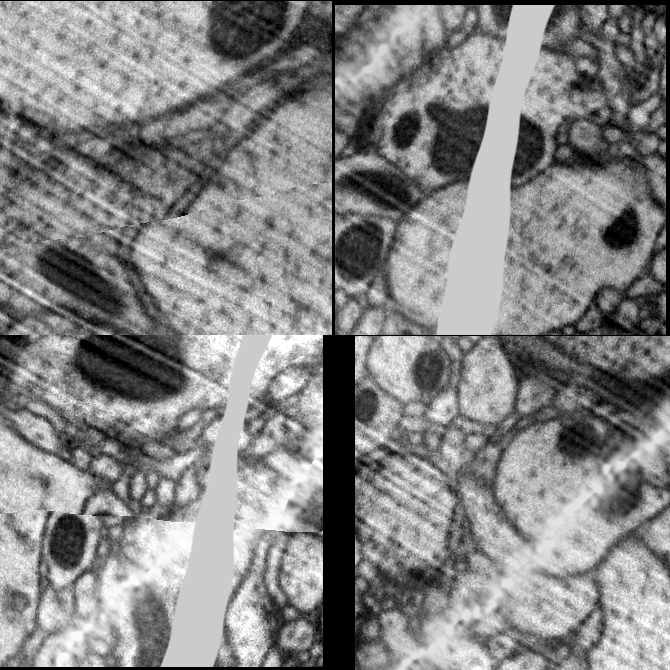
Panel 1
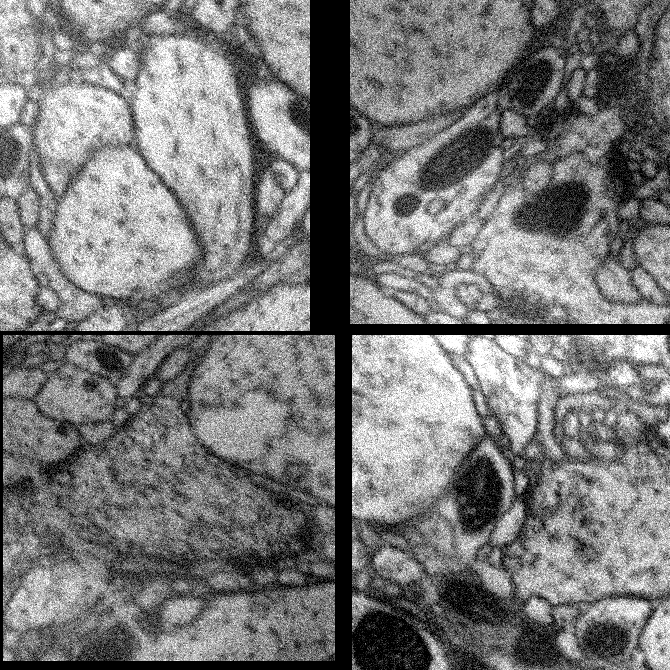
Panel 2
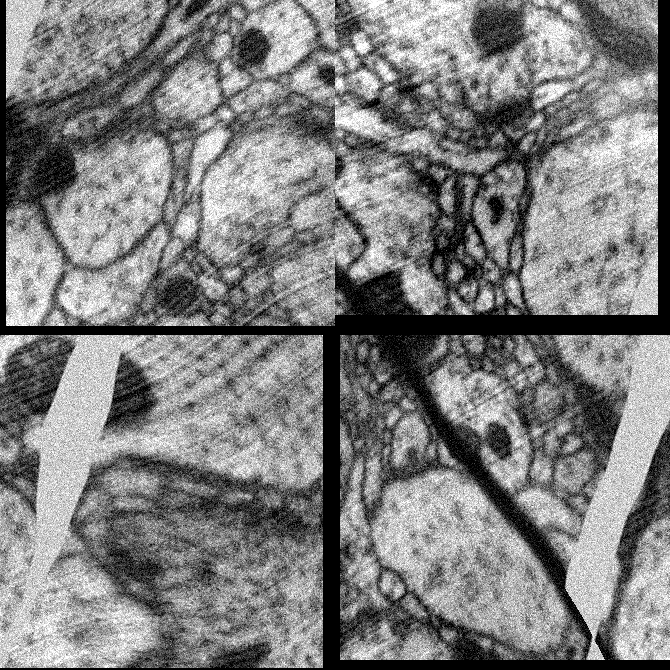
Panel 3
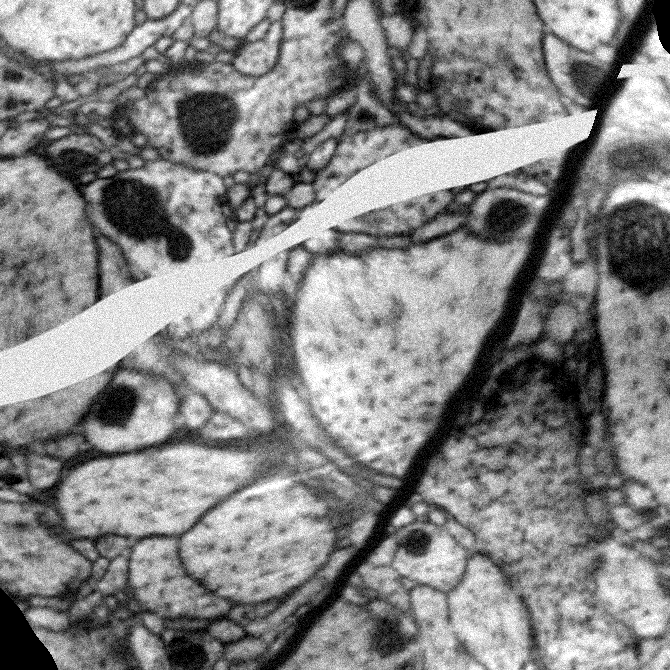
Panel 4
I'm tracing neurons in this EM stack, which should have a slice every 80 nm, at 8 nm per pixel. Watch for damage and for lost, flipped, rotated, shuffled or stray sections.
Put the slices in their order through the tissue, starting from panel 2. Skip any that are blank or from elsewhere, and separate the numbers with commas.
2, 4, 3, 1

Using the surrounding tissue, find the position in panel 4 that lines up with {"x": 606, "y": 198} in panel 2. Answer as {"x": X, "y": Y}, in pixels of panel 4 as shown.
{"x": 193, "y": 78}

